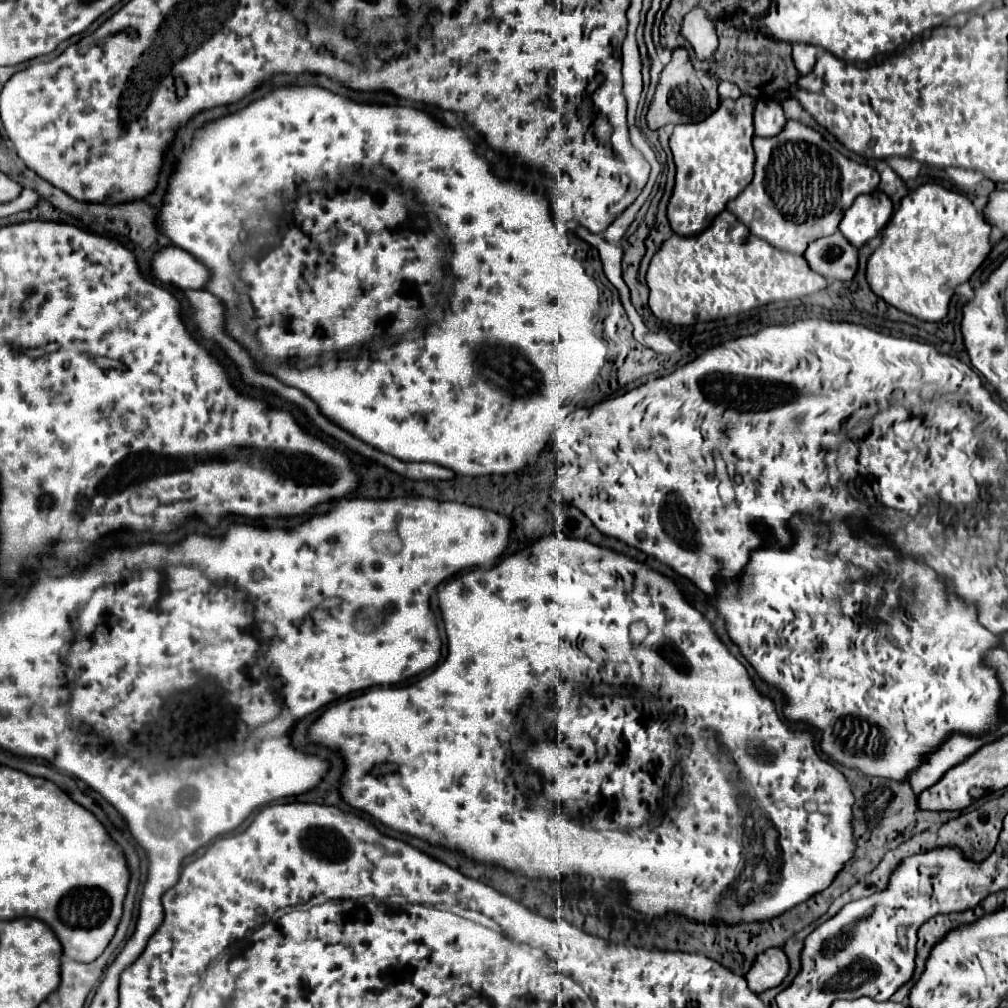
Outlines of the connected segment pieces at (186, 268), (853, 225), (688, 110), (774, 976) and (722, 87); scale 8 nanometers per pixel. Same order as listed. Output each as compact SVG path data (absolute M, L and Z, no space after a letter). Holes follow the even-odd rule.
M176 245L158 249L150 259L150 267L152 277L178 289L202 289L210 275L202 263Z
M874 191L860 195L858 201L854 201L852 209L844 215L844 221L840 221L840 233L852 241L852 245L862 247L868 239L876 237L882 227L888 223L892 213L892 201L886 193Z
M678 49L678 51L672 51L670 63L664 67L660 75L654 99L646 113L646 123L650 129L660 129L668 123L674 123L674 125L676 123L698 123L698 121L704 121L710 113L714 113L718 105L720 105L720 99L716 93L716 81L704 71L696 71L690 63L688 51ZM698 89L700 89L700 107L698 107Z
M770 947L754 959L754 965L746 973L750 991L762 993L772 987L778 987L790 971L786 953L780 947Z
M722 81L722 83L718 85L718 93L720 93L722 99L738 99L738 97L742 95L740 89L738 89L734 83L728 83L728 81Z

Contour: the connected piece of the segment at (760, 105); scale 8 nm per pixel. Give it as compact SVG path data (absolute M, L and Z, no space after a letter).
M759 99L754 105L754 133L758 137L772 137L780 133L786 117L781 103L774 99Z

